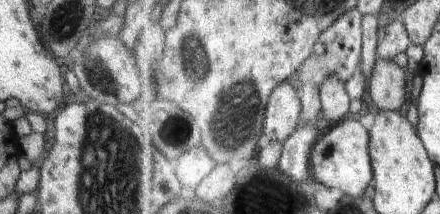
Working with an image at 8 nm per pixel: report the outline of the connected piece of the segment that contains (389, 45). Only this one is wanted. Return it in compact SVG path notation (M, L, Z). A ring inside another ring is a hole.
M396 20L391 26L380 28L379 56L385 60L395 60L414 44L403 20Z

